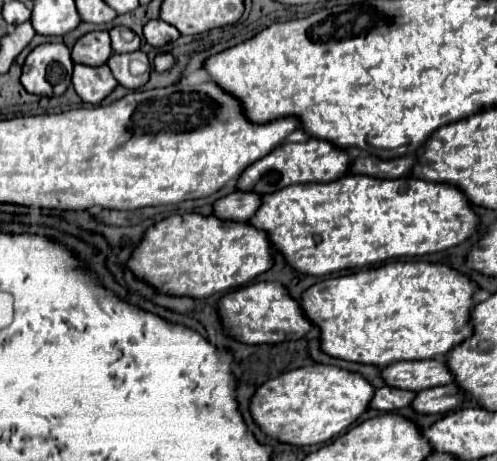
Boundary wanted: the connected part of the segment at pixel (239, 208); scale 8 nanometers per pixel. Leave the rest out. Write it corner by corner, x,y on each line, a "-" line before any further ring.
234,191
214,203
214,215
228,221
250,221
264,195
256,191

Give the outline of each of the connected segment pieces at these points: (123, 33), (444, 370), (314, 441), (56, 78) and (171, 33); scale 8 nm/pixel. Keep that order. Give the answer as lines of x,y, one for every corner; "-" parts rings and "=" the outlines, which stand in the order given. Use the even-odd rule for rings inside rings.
114,27
110,31
110,37
114,53
132,53
140,49
140,37
126,27
=
424,359
424,361
400,361
382,369
382,377
388,385
422,391
436,385
448,385
454,381
444,359
=
308,365
288,371
258,387
250,403
250,413
260,429
292,445
318,445
346,431
374,399
376,387
360,373
346,371
338,365
=
40,45
26,57
22,67
22,85
28,93
42,97
64,95
72,83
72,65
74,63
66,45
=
148,21
144,27
144,37
152,47
164,47
170,41
176,41
180,37
178,29
168,25
166,21

